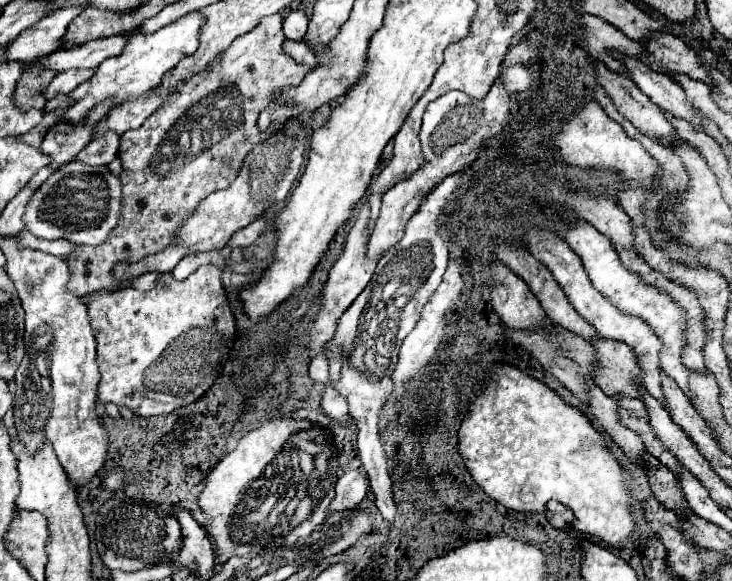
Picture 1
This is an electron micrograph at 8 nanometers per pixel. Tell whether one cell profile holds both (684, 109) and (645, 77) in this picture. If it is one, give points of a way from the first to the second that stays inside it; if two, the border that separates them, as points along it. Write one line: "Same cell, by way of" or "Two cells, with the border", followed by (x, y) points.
Same cell, by way of (646, 79)

